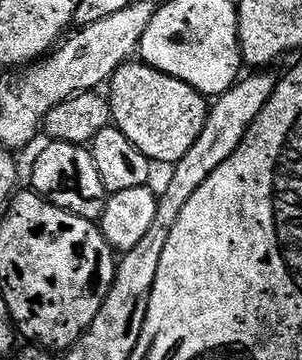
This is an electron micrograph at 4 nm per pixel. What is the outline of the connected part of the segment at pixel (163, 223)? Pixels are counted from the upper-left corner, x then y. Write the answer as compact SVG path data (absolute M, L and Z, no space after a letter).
M273 69L259 71L250 74L251 77L247 79L246 77L242 78L231 88L228 88L225 94L220 96L212 104L212 107L208 110L201 137L194 143L189 153L172 168L173 175L165 191L162 191L160 194L157 216L154 217L149 233L142 239L140 245L137 245L139 249L144 251L156 250L159 253L164 251L164 247L168 241L168 235L174 225L176 225L177 217L187 203L187 199L201 185L203 181L201 177L207 177L213 173L237 149L238 145L244 139L245 133L251 127L252 121L260 115L264 109L264 105L271 99L272 93L275 92L279 81L279 76L277 77L274 71Z

